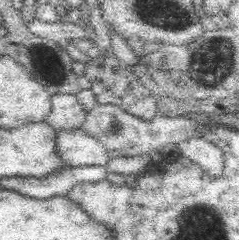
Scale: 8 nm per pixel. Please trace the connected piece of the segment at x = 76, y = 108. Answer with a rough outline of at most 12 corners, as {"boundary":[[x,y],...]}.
{"boundary":[[74,95],[51,97],[45,119],[57,130],[82,128],[87,112]]}

